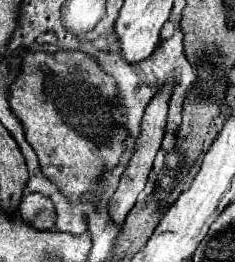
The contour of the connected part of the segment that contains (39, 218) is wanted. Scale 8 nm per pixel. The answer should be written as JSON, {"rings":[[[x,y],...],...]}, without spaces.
{"rings":[[[29,193],[23,197],[19,215],[21,215],[23,223],[27,223],[29,227],[33,227],[37,231],[41,231],[41,229],[51,231],[55,227],[56,214],[53,203],[51,199],[43,197],[39,193]]]}

